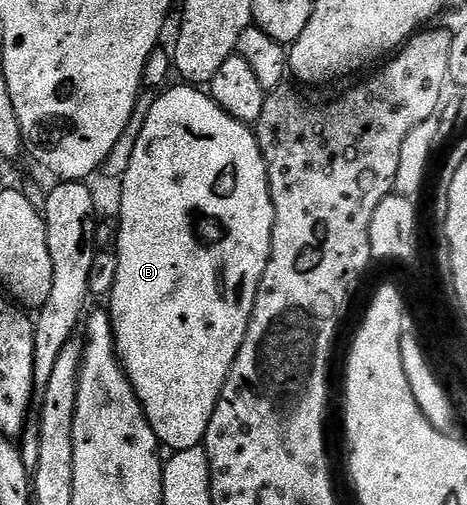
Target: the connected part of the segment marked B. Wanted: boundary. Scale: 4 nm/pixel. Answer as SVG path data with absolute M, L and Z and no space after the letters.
M178 83L175 89L170 89L167 93L162 93L150 105L150 110L146 113L146 118L140 121L138 125L138 138L132 147L132 155L128 163L128 171L120 178L122 185L122 206L118 209L118 266L114 269L114 286L110 289L110 306L108 312L110 315L110 326L114 329L114 352L118 354L118 360L122 362L122 368L126 370L126 378L129 379L131 387L134 388L134 394L138 396L138 401L142 405L143 411L146 412L148 423L152 427L154 434L158 436L159 442L163 446L167 445L167 450L177 451L180 449L197 449L205 442L206 432L208 431L208 423L214 414L216 403L222 394L224 383L228 379L230 369L234 365L236 355L240 351L240 347L244 343L244 335L246 328L250 322L250 316L254 310L254 300L258 294L258 284L266 270L266 264L270 261L270 244L272 243L272 227L274 226L274 204L270 198L270 184L266 175L266 164L262 158L262 152L258 146L258 138L255 130L251 128L247 122L238 121L232 115L228 115L228 111L224 111L213 99L209 92L203 91L201 88L195 87L190 83Z

